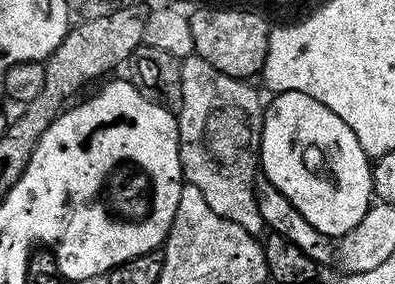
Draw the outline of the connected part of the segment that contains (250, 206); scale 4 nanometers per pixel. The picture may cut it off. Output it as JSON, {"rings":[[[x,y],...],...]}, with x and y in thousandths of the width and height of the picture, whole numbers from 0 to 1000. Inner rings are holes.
{"rings":[[[486,194],[461,204],[461,222],[458,335],[463,345],[448,387],[448,423],[453,433],[453,556],[463,592],[466,641],[499,658],[499,673],[509,673],[509,687],[519,687],[519,715],[529,715],[539,729],[539,743],[549,743],[549,757],[559,757],[570,771],[590,771],[590,785],[620,799],[620,813],[648,827],[663,824],[671,796],[651,743],[651,715],[643,694],[580,701],[575,690],[559,687],[559,673],[570,673],[570,644],[529,595],[514,595],[514,609],[499,602],[499,595],[478,595],[478,539],[499,546],[509,426],[514,426],[514,405],[524,398],[534,363],[559,363],[559,356],[620,363],[620,377],[641,405],[651,405],[651,391],[671,391],[668,345],[656,345],[653,320],[635,303],[635,292],[603,271],[570,264],[559,250],[549,250],[549,236],[529,236],[529,222],[519,222],[519,208]]]}

